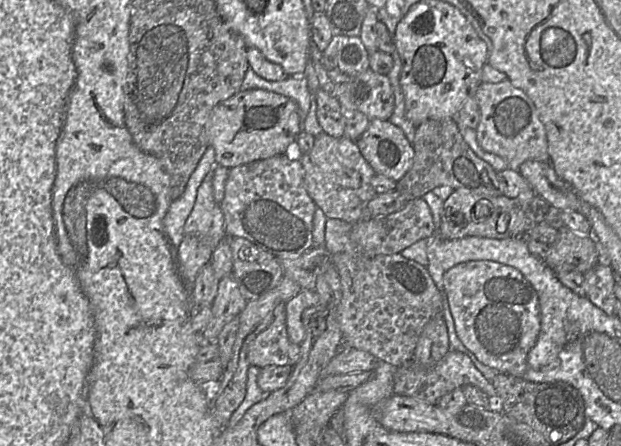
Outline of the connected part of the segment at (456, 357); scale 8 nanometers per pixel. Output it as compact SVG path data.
M451 349L441 360L429 369L412 369L408 365L398 367L394 378L394 394L411 397L436 405L442 396L456 388L462 388L465 385L476 386L489 396L488 409L492 411L501 410L501 400L497 396L491 382L477 369L468 355Z

